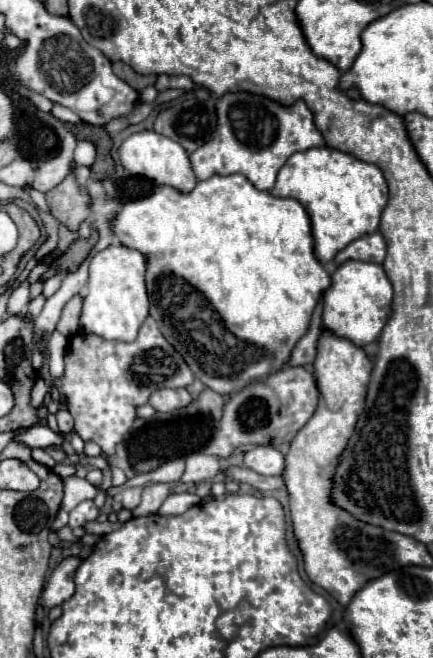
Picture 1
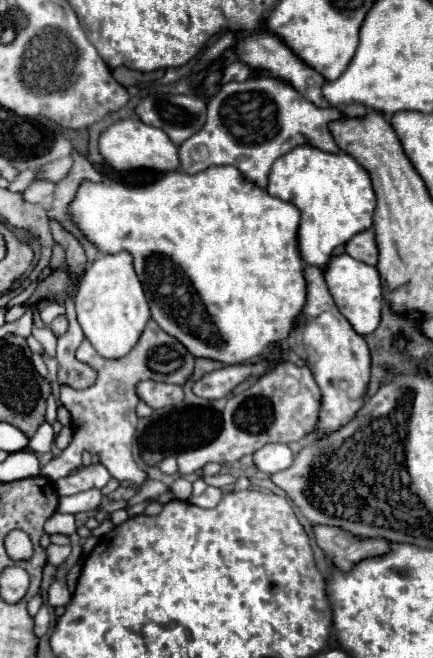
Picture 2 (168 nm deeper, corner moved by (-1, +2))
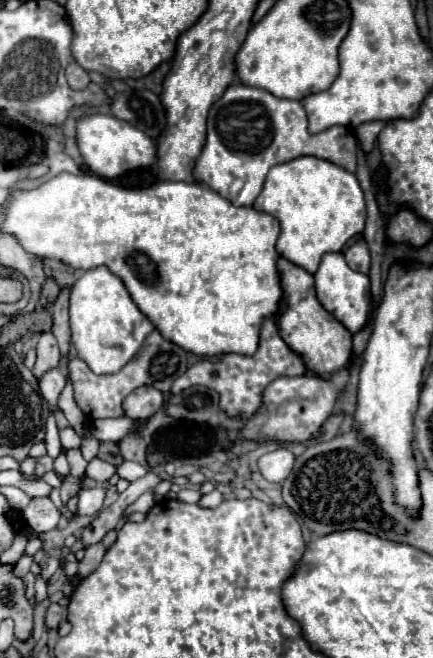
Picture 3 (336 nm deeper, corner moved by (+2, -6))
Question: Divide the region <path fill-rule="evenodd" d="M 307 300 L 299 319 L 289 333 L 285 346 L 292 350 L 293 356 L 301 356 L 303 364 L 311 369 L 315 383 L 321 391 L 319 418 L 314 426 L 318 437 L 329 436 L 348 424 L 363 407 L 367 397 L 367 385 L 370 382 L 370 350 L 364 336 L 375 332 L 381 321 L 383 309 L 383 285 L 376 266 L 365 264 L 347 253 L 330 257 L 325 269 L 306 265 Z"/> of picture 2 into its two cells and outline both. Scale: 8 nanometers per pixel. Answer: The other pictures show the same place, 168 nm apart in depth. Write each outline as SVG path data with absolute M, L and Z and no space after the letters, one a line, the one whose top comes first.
M343 253L330 257L330 262L323 271L327 289L337 309L349 320L353 330L363 337L375 332L381 321L381 312L385 304L383 285L377 267L355 260L347 253Z
M306 265L304 274L307 300L285 346L292 350L295 358L303 358L301 362L311 369L315 383L320 388L320 412L314 426L314 434L320 438L343 428L363 407L370 382L371 358L365 338L353 330L349 320L337 309L327 289L324 271L317 266Z

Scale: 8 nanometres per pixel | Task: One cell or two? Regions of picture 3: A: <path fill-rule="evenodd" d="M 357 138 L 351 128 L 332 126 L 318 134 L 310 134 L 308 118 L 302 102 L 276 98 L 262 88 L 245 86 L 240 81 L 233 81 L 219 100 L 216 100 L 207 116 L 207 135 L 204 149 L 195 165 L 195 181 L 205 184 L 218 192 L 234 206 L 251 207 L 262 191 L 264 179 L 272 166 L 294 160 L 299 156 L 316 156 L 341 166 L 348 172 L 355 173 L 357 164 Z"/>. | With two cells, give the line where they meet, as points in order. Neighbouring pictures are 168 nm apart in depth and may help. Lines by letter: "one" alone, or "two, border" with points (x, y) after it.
A: one

